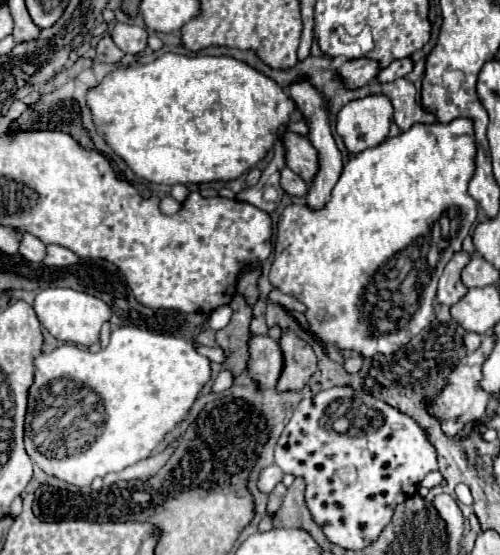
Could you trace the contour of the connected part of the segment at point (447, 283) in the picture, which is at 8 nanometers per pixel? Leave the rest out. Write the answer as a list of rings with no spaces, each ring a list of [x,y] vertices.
[[[456,252],[454,258],[446,264],[444,268],[444,274],[440,276],[440,290],[436,294],[436,300],[440,304],[446,304],[446,306],[452,306],[456,304],[464,294],[466,294],[466,288],[460,284],[460,272],[462,268],[470,262],[470,254],[466,252]]]

